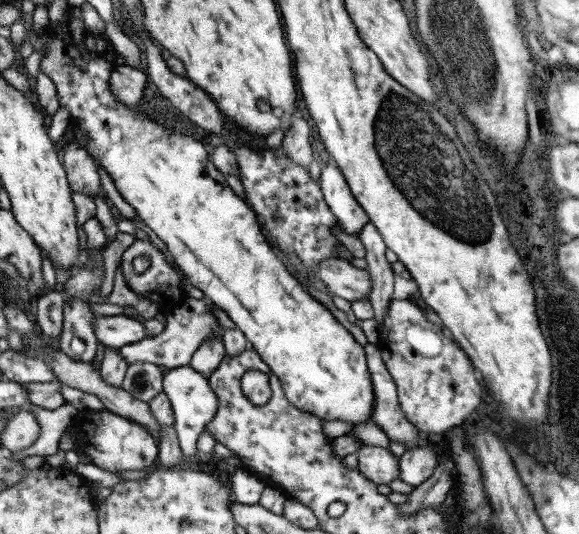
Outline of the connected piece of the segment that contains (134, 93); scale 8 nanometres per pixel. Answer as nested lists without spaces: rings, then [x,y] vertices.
[[[124,63],[116,65],[109,76],[109,91],[117,103],[136,106],[143,99],[147,80],[142,70],[133,69]]]

